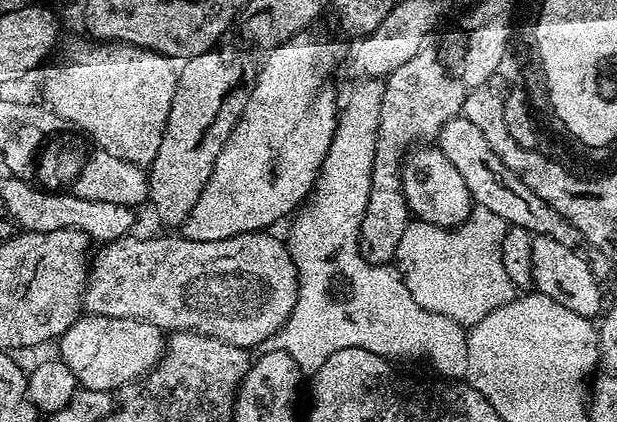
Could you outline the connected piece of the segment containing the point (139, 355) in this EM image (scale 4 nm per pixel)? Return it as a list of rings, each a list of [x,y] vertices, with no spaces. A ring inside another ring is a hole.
[[[83,315],[56,342],[57,356],[83,389],[110,393],[152,372],[164,352],[164,333],[140,319]]]

